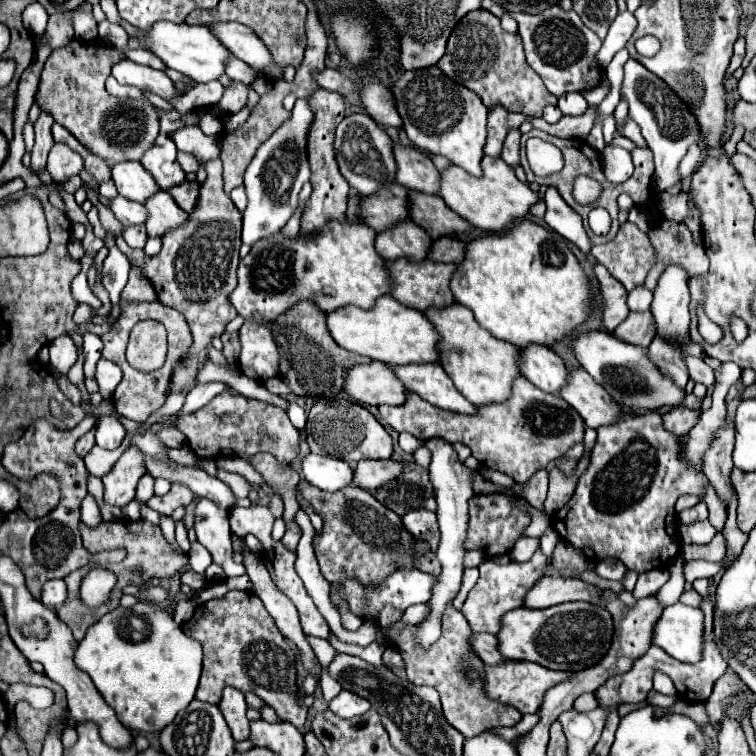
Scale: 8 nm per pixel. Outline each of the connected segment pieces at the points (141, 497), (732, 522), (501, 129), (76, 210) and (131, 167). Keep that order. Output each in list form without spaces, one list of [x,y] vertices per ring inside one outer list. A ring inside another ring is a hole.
[[[145,474],[145,476],[139,480],[135,500],[139,500],[139,502],[147,502],[151,496],[153,496],[153,478],[151,478],[149,474]]]
[[[735,494],[727,507],[727,520],[725,522],[725,528],[721,530],[721,534],[727,540],[727,554],[737,554],[739,556],[741,550],[743,550],[743,546],[745,546],[745,542],[747,542],[747,534],[741,532],[739,526],[737,526],[737,504],[738,501]]]
[[[493,108],[489,112],[489,124],[487,124],[489,136],[487,136],[487,144],[485,144],[485,154],[499,158],[505,136],[511,129],[518,129],[527,119],[528,116],[521,113],[505,112],[505,108]]]
[[[61,190],[61,198],[65,200],[65,206],[67,206],[67,216],[73,220],[73,222],[81,222],[81,224],[85,224],[85,226],[89,226],[89,220],[87,220],[87,214],[77,206],[77,202],[75,202],[75,198],[73,198],[73,194],[69,194],[69,192],[65,192],[65,190]]]
[[[119,162],[111,168],[111,178],[117,186],[117,192],[127,200],[145,202],[153,192],[157,192],[155,180],[145,172],[139,162]]]

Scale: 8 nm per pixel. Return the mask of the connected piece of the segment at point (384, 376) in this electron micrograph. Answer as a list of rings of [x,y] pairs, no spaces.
[[[383,362],[351,366],[343,378],[343,392],[363,406],[397,406],[407,398],[407,390]]]

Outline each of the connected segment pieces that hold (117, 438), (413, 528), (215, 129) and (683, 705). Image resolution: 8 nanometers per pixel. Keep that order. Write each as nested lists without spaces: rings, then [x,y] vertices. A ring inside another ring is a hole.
[[[105,416],[105,418],[99,418],[99,422],[97,422],[95,438],[97,438],[97,446],[101,446],[105,450],[115,450],[121,446],[121,442],[125,438],[125,430],[115,418]]]
[[[425,508],[419,510],[411,510],[407,514],[401,516],[405,530],[415,536],[415,538],[425,538],[433,544],[433,550],[437,550],[437,540],[439,540],[439,532],[437,532],[437,518],[435,512],[429,512]]]
[[[209,113],[201,115],[199,127],[206,135],[217,135],[223,130],[221,119],[216,119]]]
[[[679,700],[673,708],[657,708],[653,706],[653,710],[657,712],[657,716],[663,716],[667,712],[673,712],[673,714],[683,714],[683,716],[689,716],[691,720],[695,720],[697,724],[705,726],[709,720],[707,720],[707,712],[705,712],[705,706],[703,704],[697,704],[697,702],[685,702],[685,700]]]

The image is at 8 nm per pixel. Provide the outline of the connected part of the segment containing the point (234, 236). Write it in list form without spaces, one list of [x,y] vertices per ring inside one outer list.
[[[213,158],[201,162],[201,166],[207,170],[207,180],[201,184],[197,206],[185,224],[165,232],[163,250],[157,256],[145,256],[142,249],[130,248],[121,236],[115,240],[117,248],[129,258],[131,266],[137,268],[139,274],[153,284],[157,298],[165,306],[179,310],[191,328],[193,346],[189,350],[189,360],[175,368],[169,392],[193,388],[197,368],[207,358],[205,346],[209,346],[211,338],[221,334],[225,326],[237,316],[229,296],[237,286],[235,270],[239,264],[241,246],[241,212],[223,192],[221,160]]]

